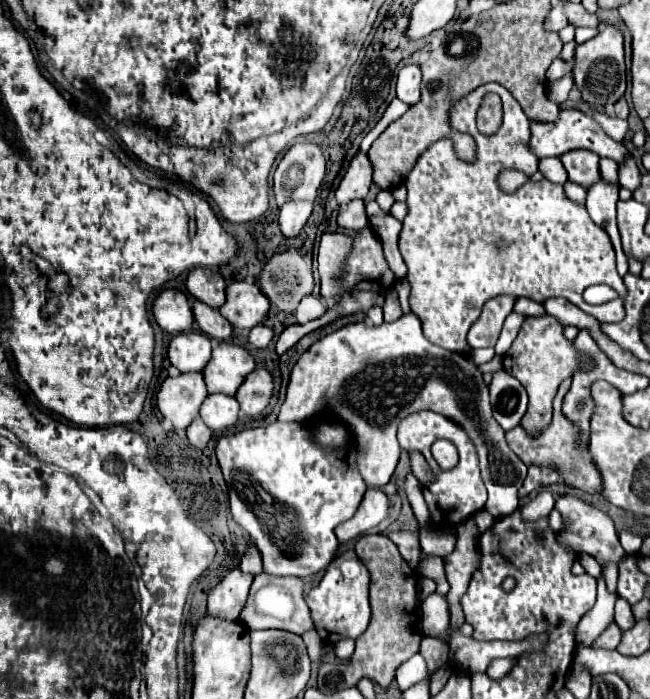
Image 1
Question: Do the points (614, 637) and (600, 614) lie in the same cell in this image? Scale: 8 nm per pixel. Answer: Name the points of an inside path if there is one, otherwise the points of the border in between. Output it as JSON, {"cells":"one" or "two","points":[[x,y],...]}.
{"cells":"two","points":[[591,647],[593,641],[605,631],[605,628],[615,622]]}

